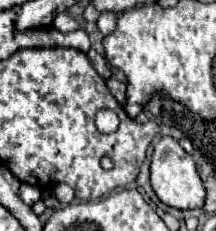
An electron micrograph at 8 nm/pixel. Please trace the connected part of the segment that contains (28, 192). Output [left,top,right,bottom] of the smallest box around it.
[20,185,40,205]

